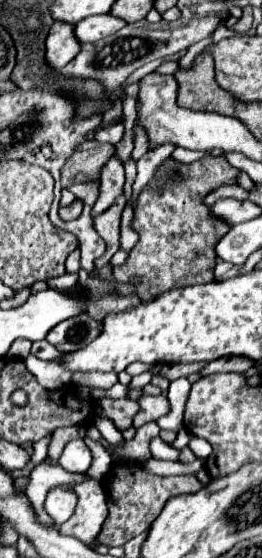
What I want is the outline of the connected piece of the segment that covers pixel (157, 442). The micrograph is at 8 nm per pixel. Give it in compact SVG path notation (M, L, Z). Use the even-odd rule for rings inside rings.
M159 436L151 440L151 454L153 454L153 458L157 458L157 460L170 460L175 462L179 458L179 452L173 450L173 448L171 448L167 442L163 442Z

